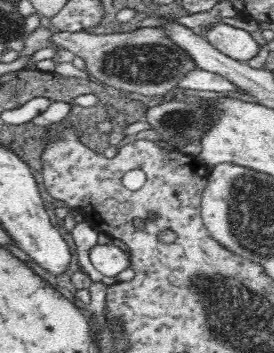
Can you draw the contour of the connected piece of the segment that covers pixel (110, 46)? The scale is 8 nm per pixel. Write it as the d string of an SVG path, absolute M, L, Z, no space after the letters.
M156 27L109 34L59 31L54 32L52 41L84 59L92 80L100 81L112 91L120 88L121 91L129 90L144 96L166 94L178 86L178 80L184 78L186 72L196 67L190 56L180 46L173 44L162 29Z

